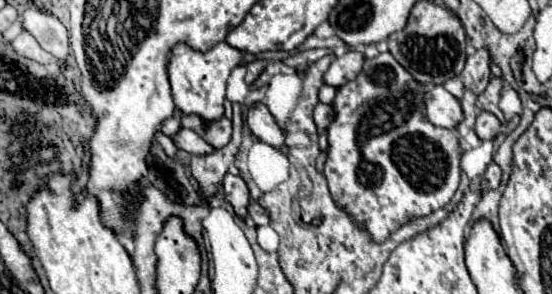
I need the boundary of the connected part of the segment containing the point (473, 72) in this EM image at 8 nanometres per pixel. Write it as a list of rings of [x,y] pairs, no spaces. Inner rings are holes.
[[[476,50],[474,54],[468,56],[464,70],[458,74],[460,82],[464,84],[466,90],[474,94],[482,94],[484,88],[488,86],[490,80],[490,54],[488,50]]]

